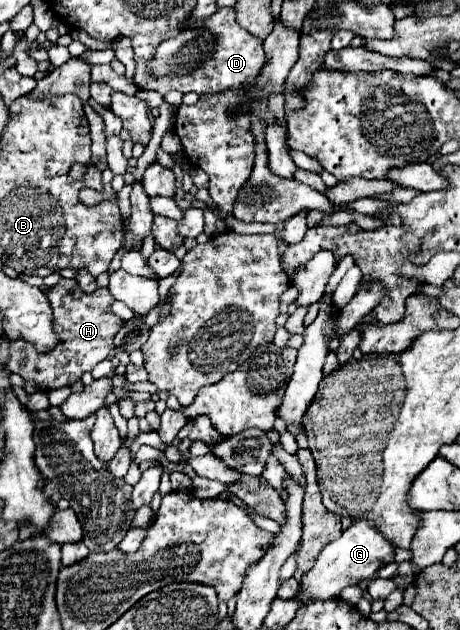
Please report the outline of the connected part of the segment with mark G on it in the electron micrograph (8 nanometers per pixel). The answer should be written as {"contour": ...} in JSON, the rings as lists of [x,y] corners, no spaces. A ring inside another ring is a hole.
{"contour":[[[354,520],[352,526],[344,530],[338,540],[328,542],[322,548],[314,566],[302,576],[296,598],[302,602],[338,598],[346,586],[354,586],[372,578],[382,566],[382,562],[392,562],[392,552],[394,546],[390,546],[390,542],[386,542],[378,530],[370,528],[368,520]]]}

